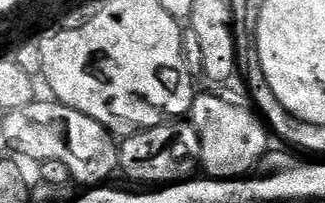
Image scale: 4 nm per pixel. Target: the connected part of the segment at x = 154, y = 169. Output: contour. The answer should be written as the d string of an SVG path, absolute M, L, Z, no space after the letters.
M185 119L127 136L118 146L118 167L121 175L135 180L138 183L135 185L138 186L169 186L183 183L199 171L201 162L200 138L193 124Z

